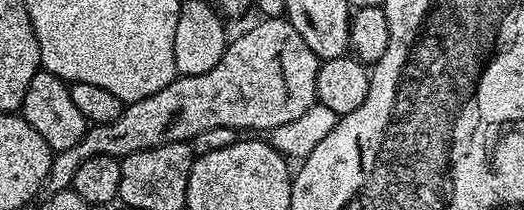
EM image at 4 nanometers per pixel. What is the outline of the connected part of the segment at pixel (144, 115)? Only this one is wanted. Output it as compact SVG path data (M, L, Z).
M285 17L262 18L239 38L231 37L227 41L224 56L212 72L175 77L168 88L160 88L160 92L144 100L129 103L116 120L91 125L80 144L57 151L50 159L45 193L59 194L61 190L71 189L76 168L80 168L88 156L103 154L121 160L132 152L156 148L160 144L190 142L200 136L200 132L208 132L208 128L232 128L239 132L269 132L280 128L280 124L304 116L308 108L316 105L319 65L320 59Z

